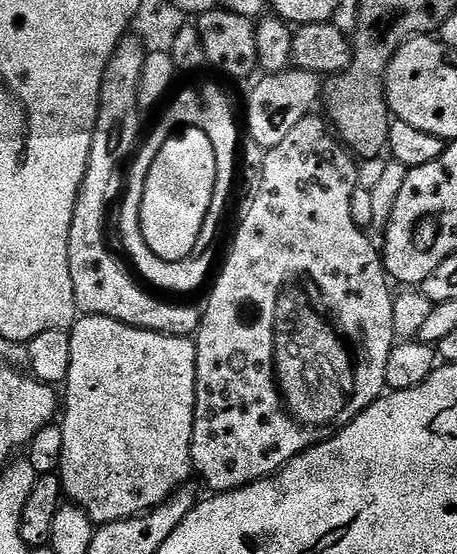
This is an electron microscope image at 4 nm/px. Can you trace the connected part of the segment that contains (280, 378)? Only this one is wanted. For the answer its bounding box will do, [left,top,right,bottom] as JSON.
[191,114,397,494]

